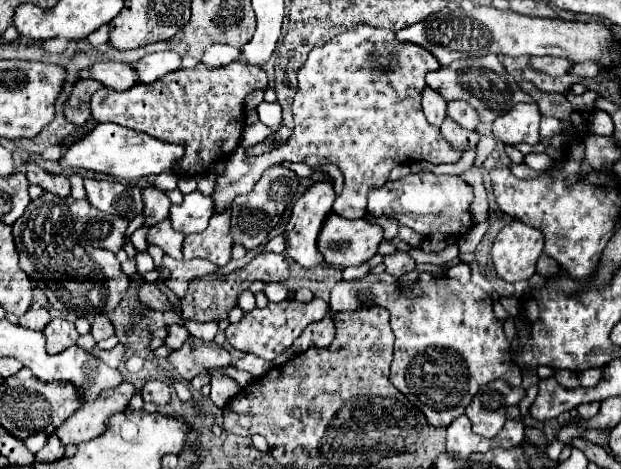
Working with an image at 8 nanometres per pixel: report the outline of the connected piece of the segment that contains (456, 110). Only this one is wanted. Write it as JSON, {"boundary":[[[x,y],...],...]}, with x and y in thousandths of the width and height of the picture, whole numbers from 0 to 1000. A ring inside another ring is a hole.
{"boundary":[[[728,215],[721,220],[721,249],[731,254],[741,271],[747,275],[767,275],[767,267],[773,262],[773,254],[767,254],[767,237],[760,237],[760,228],[754,228],[754,220],[747,215]]]}

